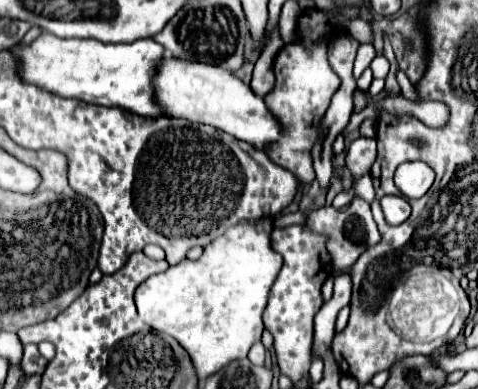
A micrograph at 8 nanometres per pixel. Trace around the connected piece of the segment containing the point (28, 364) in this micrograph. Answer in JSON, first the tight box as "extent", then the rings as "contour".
{"extent":[21,343,47,373],"contour":[[[27,343],[25,345],[25,353],[23,353],[23,363],[21,363],[25,373],[43,373],[47,367],[47,359],[41,357],[39,349],[35,343]]]}

